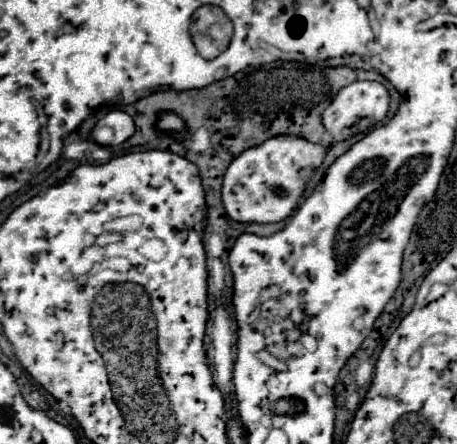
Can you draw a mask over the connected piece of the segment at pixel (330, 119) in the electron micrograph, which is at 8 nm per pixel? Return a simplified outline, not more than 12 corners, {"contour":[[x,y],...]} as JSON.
{"contour":[[369,80],[335,96],[323,116],[333,142],[367,132],[389,112],[389,92]]}

